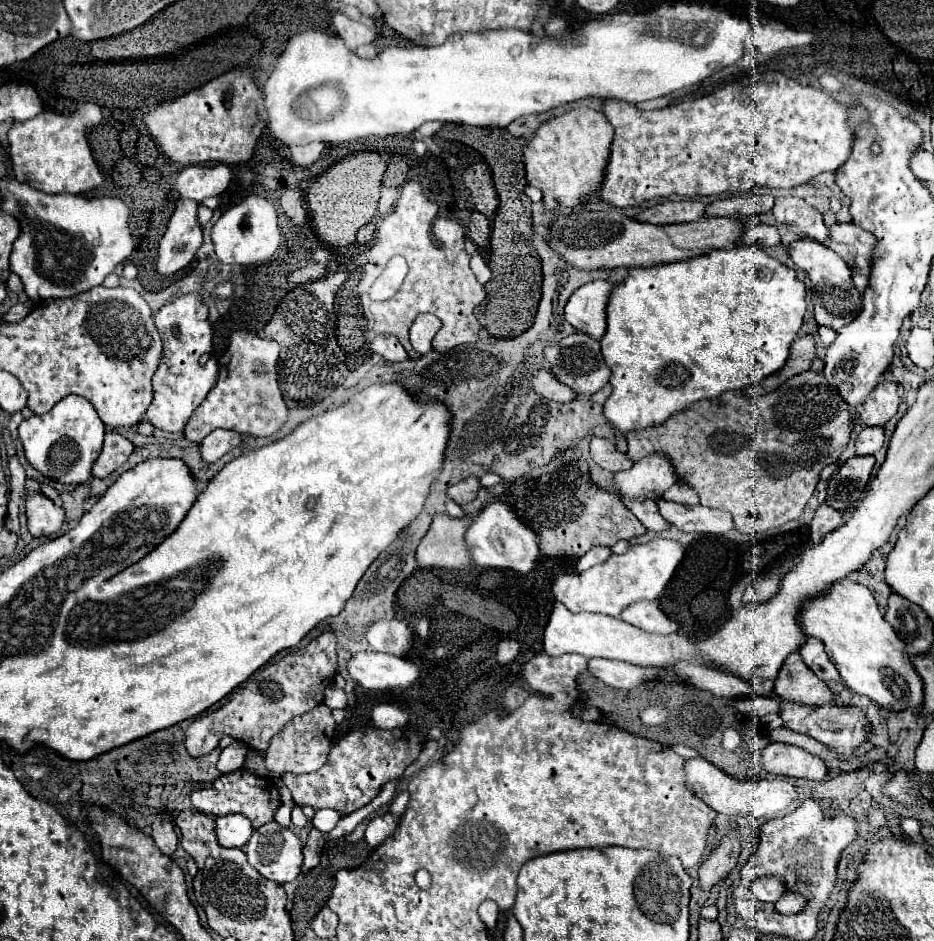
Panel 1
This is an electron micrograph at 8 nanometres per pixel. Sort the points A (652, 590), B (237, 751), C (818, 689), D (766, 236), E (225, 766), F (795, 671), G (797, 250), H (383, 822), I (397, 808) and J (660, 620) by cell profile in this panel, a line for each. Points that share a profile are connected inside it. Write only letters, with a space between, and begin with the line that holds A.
A
B E
C F
D
G
H
I
J

